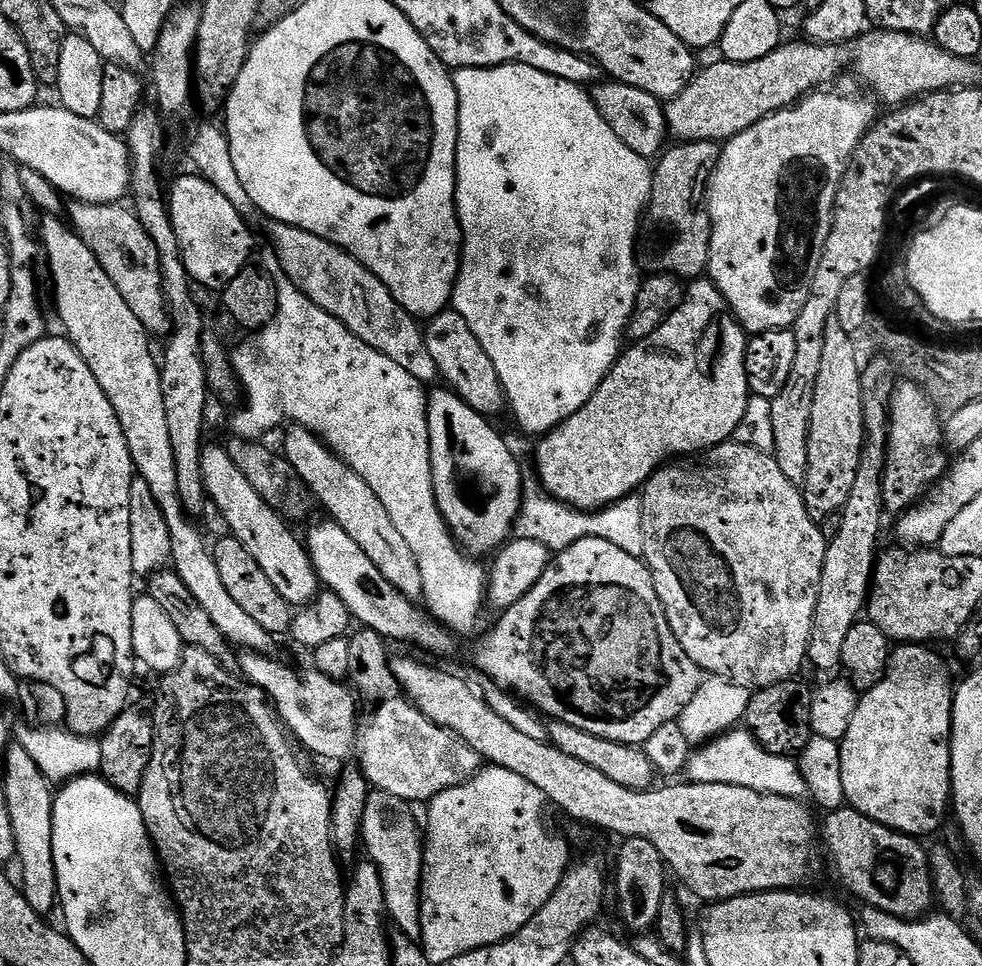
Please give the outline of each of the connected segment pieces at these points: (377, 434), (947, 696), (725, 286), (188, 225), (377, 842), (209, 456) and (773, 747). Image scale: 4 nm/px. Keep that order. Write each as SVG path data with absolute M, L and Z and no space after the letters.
M265 247L259 267L272 280L276 288L276 313L265 328L259 329L258 355L274 377L285 413L295 423L308 428L321 437L325 444L344 461L378 494L386 514L394 521L394 527L402 539L410 545L418 570L422 570L424 587L423 603L441 624L450 626L453 633L468 632L476 624L480 603L486 600L486 568L456 543L456 537L448 529L448 523L438 510L432 477L432 455L428 433L428 392L414 374L406 374L398 362L390 362L386 354L366 346L362 338L355 336L338 318L326 314L322 306L314 306L294 282L282 270L276 251Z
M900 644L891 649L888 657L888 671L884 677L857 699L854 719L850 722L850 730L846 730L843 740L839 741L842 754L842 790L847 807L858 810L866 818L878 822L882 826L892 828L895 832L905 832L908 836L925 838L931 832L940 828L944 815L950 812L950 797L952 794L952 697L954 695L954 680L944 665L944 660L935 652L935 647L928 644Z
M817 90L804 97L798 104L790 108L784 108L781 112L775 112L767 116L762 122L750 126L742 134L738 134L723 145L720 161L714 170L708 186L708 213L712 219L712 237L710 238L710 258L708 259L707 275L712 283L718 286L718 290L726 298L728 305L732 307L732 315L739 320L745 332L755 334L766 330L778 330L779 328L791 328L792 323L798 318L802 306L806 306L806 298L810 298L810 282L814 282L814 270L818 270L818 258L822 258L822 246L826 246L826 238L830 238L832 229L832 215L836 209L836 199L840 183L856 153L860 140L878 119L878 104L875 99L867 100L864 96L839 96L836 90Z
M198 174L180 177L168 192L169 212L178 235L180 256L187 274L195 285L210 290L221 291L234 280L243 268L249 265L254 248L254 238L249 226L244 222L243 213L239 212L232 202L212 183Z
M371 791L367 798L366 810L363 811L363 826L361 828L361 841L367 857L379 868L382 878L384 906L389 919L399 931L412 941L419 943L421 938L421 868L424 865L423 833L416 829L415 824L408 820L404 826L392 824L390 812L391 799L384 792Z
M205 447L202 458L202 478L204 479L204 495L230 522L230 534L250 550L254 562L262 566L266 578L286 598L286 602L293 606L311 604L321 591L320 579L316 577L316 571L312 565L312 559L308 557L308 549L305 541L300 540L292 533L293 525L277 509L270 507L246 482L246 474L234 466L234 460L223 448Z
M793 678L778 682L774 686L757 688L749 698L743 723L756 743L775 756L795 757L806 746L806 742L810 742L813 735L810 726L812 692L806 685L799 684L800 682L799 679Z

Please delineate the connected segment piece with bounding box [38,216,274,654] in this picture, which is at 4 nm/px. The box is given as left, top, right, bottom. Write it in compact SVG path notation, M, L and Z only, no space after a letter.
M44 216L41 219L40 234L38 232L38 240L42 245L42 256L48 259L48 272L52 275L52 292L56 295L56 312L60 315L60 324L63 335L78 350L78 354L86 362L86 366L90 366L90 374L94 374L94 378L98 378L98 386L102 386L102 394L106 394L106 398L110 398L110 406L114 406L114 414L118 414L118 422L122 426L122 434L126 434L126 446L130 446L130 458L132 459L132 467L135 475L146 482L146 486L150 486L150 494L154 494L154 502L158 502L158 510L162 510L162 514L166 518L166 530L170 532L170 546L172 547L171 567L178 574L178 578L182 578L182 582L186 582L186 590L190 590L190 594L194 594L194 598L198 598L198 606L202 606L202 610L206 610L206 614L210 614L210 619L214 621L214 626L218 626L218 630L222 630L222 634L233 645L245 644L245 649L258 652L261 654L269 651L268 647L274 644L273 637L268 635L266 630L262 630L262 626L258 626L258 622L254 622L254 618L250 618L250 614L246 614L246 610L242 610L242 606L238 606L238 602L234 602L234 598L230 598L230 594L226 591L226 586L222 586L222 578L218 578L218 566L212 557L212 549L209 541L206 539L205 533L199 527L192 525L193 517L184 511L184 504L180 500L178 494L178 472L174 466L174 450L170 446L170 426L166 422L166 402L162 402L162 382L160 381L160 366L157 357L152 357L152 348L148 345L150 334L142 326L142 322L138 322L134 310L130 310L130 306L126 306L122 293L118 291L118 286L114 286L114 282L110 282L110 274L106 274L106 270L102 270L102 266L98 262L98 258L94 258L94 254L90 250L90 246L86 246L86 242L79 236L59 216Z

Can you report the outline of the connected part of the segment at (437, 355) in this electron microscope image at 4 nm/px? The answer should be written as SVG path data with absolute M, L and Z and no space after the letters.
M445 310L431 317L427 324L423 329L426 350L430 350L430 358L434 358L443 383L459 394L475 412L495 417L495 412L506 404L504 387L498 378L498 370L494 370L494 362L490 362L486 350L482 350L482 342L474 338L474 330L470 330L466 318L455 310Z

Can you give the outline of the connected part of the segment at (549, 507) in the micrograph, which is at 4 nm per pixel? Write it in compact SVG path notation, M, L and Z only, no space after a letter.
M528 482L520 505L520 515L516 518L515 535L522 540L537 540L548 548L549 553L564 552L574 542L582 538L602 538L614 542L626 554L643 557L644 535L642 534L642 514L644 502L639 495L633 494L622 498L616 504L609 504L595 512L581 512L571 508L561 500L555 500L538 482Z

